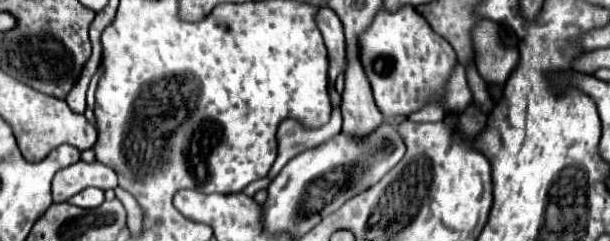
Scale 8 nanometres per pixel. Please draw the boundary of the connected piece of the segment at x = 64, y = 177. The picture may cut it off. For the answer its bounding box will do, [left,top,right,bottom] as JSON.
[52,162,118,202]

